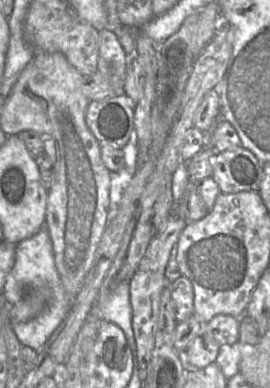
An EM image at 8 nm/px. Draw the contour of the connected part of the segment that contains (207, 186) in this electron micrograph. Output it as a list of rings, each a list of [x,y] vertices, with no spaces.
[[[212,176],[191,181],[188,187],[188,221],[200,220],[210,213],[220,192]]]

